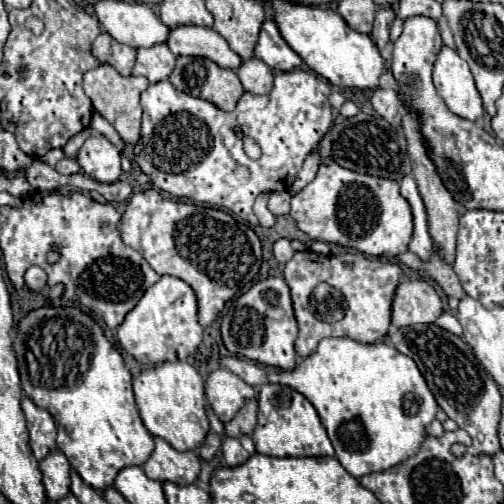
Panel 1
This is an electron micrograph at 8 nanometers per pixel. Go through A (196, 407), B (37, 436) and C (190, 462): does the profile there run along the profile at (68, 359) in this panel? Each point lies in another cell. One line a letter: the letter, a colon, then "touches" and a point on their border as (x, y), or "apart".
A: touches (137, 409)
B: touches (49, 414)
C: touches (151, 451)

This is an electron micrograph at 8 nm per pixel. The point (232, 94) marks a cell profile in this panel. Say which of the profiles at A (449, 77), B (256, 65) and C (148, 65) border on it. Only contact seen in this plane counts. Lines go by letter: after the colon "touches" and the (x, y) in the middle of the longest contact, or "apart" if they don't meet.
A: apart
B: touches (240, 80)
C: touches (173, 67)

